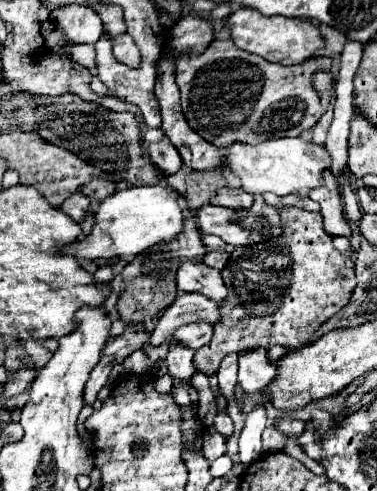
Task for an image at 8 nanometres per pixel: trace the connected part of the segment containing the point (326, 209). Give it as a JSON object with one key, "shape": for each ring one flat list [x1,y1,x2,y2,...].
{"shape":[[326,169,322,173,322,185,316,189,310,189,308,195,312,201,320,203,320,213,324,217,324,229,328,235,346,235,350,237,352,229,348,225,348,221,344,219,344,207,342,207,342,199,340,199,340,191,336,187,336,181,332,177,332,173]]}

